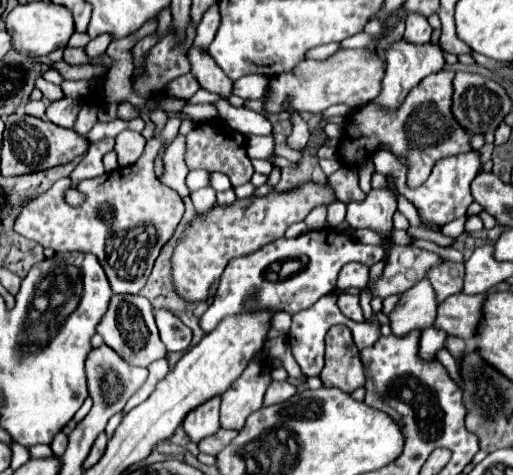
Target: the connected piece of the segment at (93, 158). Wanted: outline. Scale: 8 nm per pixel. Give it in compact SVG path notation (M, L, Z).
M104 139L104 141L98 141L94 145L90 145L90 149L86 151L84 159L76 165L76 169L70 173L70 179L74 183L82 181L82 179L90 179L90 177L98 177L104 173L104 167L102 167L102 157L114 149L114 139Z

